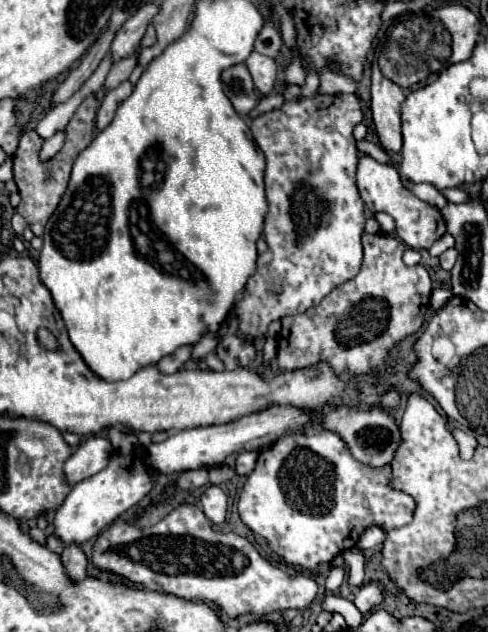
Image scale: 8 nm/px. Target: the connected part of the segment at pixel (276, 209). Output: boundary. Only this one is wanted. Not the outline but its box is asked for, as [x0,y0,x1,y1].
[234,94,366,338]

